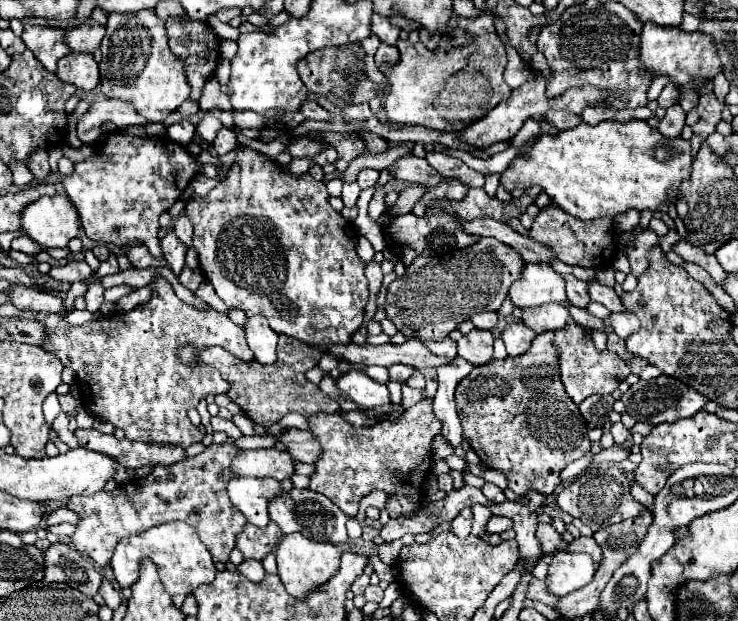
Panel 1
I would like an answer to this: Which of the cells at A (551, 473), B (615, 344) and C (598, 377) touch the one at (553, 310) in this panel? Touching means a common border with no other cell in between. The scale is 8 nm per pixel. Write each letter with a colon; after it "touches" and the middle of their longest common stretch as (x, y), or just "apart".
A: touches (545, 331)
B: apart
C: touches (563, 326)

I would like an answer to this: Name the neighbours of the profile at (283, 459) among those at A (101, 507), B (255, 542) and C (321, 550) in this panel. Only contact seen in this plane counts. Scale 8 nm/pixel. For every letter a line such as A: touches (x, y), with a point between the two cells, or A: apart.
A: touches (231, 463)
B: apart
C: apart

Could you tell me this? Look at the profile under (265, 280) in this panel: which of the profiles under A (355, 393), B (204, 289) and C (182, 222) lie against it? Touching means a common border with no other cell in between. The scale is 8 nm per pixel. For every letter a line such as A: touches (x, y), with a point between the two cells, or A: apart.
A: apart
B: touches (216, 292)
C: touches (191, 225)

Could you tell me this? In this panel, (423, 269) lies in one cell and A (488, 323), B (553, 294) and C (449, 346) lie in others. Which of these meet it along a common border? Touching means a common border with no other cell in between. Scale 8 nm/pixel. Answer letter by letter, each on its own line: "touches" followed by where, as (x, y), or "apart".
A: touches (482, 311)
B: touches (515, 280)
C: touches (436, 341)

